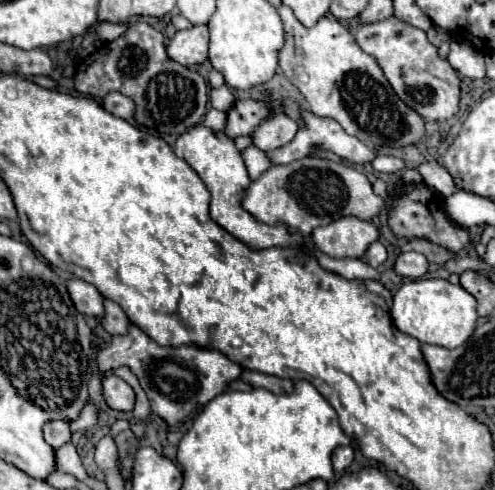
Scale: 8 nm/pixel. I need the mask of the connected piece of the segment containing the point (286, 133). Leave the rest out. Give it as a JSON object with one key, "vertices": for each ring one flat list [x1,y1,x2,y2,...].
{"vertices":[[275,113,273,117,269,117,269,121,263,121,257,127,257,131,253,133,253,143,263,151,273,151,291,143,297,131,299,125,295,119,285,113]]}

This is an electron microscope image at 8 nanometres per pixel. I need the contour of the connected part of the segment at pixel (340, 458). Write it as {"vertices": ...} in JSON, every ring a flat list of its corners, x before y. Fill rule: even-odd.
{"vertices":[[337,447,333,453,333,469,335,473,345,471,353,461,353,447]]}

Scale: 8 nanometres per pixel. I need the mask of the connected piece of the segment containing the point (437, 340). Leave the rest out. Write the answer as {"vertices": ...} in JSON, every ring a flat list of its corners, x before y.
{"vertices":[[417,279,405,283,393,295,391,319,401,333,407,333,421,343,441,345,447,349,463,345,477,325,477,299,461,285,453,285,445,279]]}

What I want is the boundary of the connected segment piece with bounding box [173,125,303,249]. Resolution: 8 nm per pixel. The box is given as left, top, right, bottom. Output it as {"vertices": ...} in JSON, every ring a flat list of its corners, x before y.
{"vertices":[[197,125,183,133,175,143,175,155,185,159,201,177,205,187,211,193,211,219,219,223,225,231,229,231,239,241,247,243,251,249,267,249,267,247,299,247,303,243,303,235,289,233,283,225,265,225,253,219,249,215,241,201,245,197,245,189,251,185,251,179,247,175,247,167,243,163,243,157,239,149,235,147,233,139,225,137,221,131,213,131,205,125]]}

